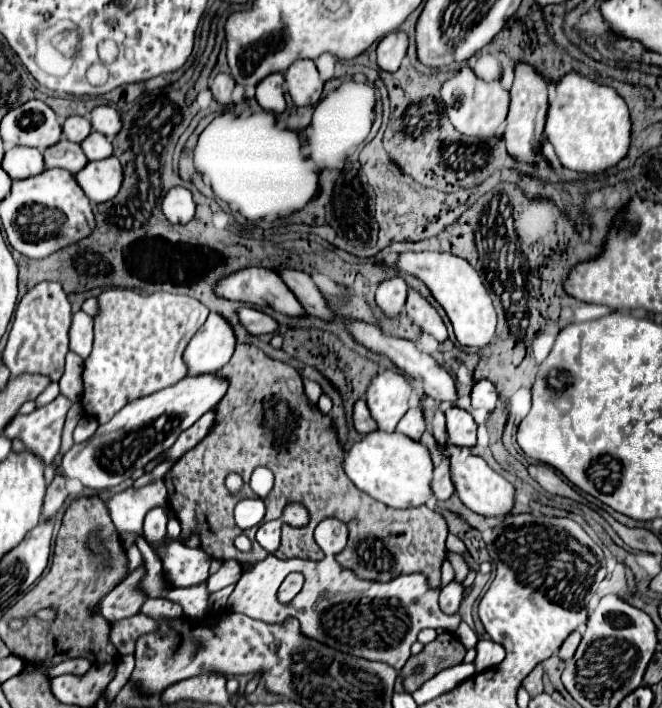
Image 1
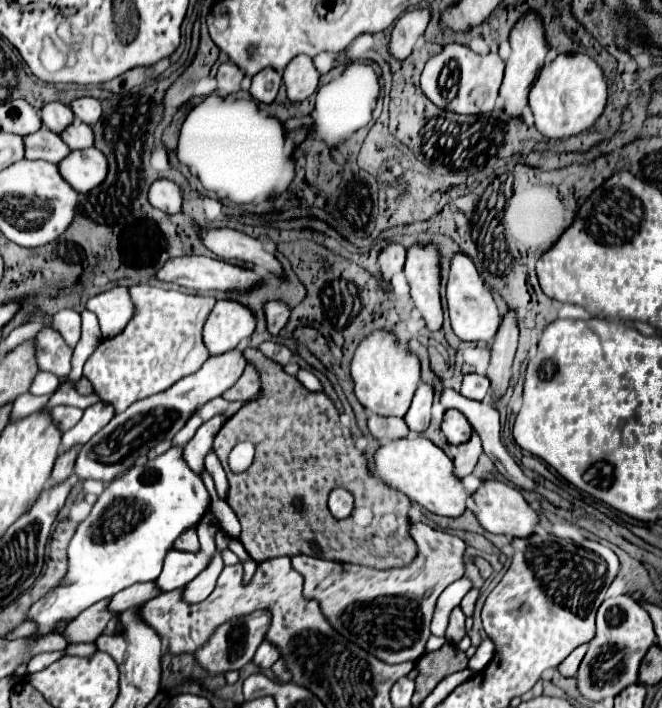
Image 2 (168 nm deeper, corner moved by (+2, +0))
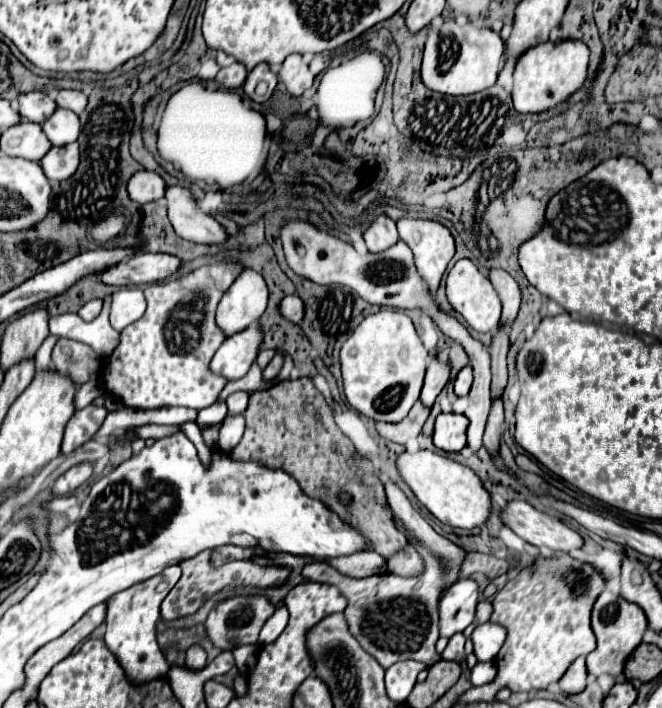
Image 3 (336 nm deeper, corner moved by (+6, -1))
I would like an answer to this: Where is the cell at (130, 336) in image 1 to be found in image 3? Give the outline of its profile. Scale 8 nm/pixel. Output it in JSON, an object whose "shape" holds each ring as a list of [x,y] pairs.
{"shape":[[[217,262],[181,276],[165,278],[145,286],[147,310],[121,332],[121,342],[101,364],[105,388],[121,398],[129,408],[151,410],[167,406],[185,406],[193,410],[217,402],[229,382],[209,370],[217,348],[225,342],[225,332],[215,322],[215,310],[225,288],[241,274],[241,262]]]}

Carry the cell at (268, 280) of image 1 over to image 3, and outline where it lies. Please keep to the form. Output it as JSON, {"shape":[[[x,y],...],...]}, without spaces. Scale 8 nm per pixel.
{"shape":[[[141,252],[131,256],[125,262],[119,262],[97,274],[99,282],[113,286],[133,286],[133,284],[151,284],[165,280],[181,266],[181,260],[171,254],[153,254]]]}

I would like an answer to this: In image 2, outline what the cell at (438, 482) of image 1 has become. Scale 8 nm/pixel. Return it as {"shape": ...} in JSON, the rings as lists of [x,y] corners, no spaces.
{"shape":[[[473,433],[473,437],[467,443],[457,447],[457,455],[453,457],[453,475],[463,481],[473,471],[481,453],[481,441],[477,439],[477,433]]]}

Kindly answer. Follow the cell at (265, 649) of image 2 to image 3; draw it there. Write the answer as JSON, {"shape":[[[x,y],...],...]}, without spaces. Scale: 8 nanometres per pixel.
{"shape":[[[285,606],[275,608],[273,616],[265,622],[265,626],[263,626],[261,634],[259,634],[259,644],[269,644],[269,642],[277,640],[277,636],[279,636],[279,634],[285,630],[285,626],[287,626],[287,618],[289,618],[289,612],[287,612]]]}

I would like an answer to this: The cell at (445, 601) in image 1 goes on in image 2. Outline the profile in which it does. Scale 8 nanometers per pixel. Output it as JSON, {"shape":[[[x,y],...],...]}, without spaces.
{"shape":[[[455,607],[455,609],[451,609],[445,637],[451,643],[459,643],[463,639],[463,635],[465,635],[465,615],[463,615],[461,607]]]}

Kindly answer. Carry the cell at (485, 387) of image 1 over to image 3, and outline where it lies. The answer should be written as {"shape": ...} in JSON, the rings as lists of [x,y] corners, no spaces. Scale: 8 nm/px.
{"shape":[[[467,364],[467,366],[459,372],[459,376],[457,376],[457,380],[455,380],[455,394],[457,394],[457,396],[465,396],[465,394],[469,392],[471,384],[473,384],[473,372],[471,372],[471,366]]]}

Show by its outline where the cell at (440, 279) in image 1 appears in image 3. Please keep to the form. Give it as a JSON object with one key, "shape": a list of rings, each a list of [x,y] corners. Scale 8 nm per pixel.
{"shape":[[[463,258],[459,262],[455,262],[455,266],[451,268],[449,276],[447,276],[447,298],[451,302],[451,306],[465,318],[467,326],[471,326],[477,332],[491,332],[501,318],[501,300],[493,288],[493,284],[489,282],[487,276],[483,276],[479,272],[479,268]]]}

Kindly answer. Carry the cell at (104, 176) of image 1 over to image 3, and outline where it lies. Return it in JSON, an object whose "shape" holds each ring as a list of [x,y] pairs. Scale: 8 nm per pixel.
{"shape":[[[67,144],[67,146],[53,146],[43,158],[41,168],[49,180],[67,180],[73,176],[79,164],[79,144]]]}

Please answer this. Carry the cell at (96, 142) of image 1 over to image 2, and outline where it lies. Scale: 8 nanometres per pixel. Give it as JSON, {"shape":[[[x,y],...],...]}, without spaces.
{"shape":[[[75,121],[73,125],[69,125],[63,133],[61,133],[63,141],[73,149],[89,149],[95,145],[95,135],[93,135],[93,129],[81,121]]]}

